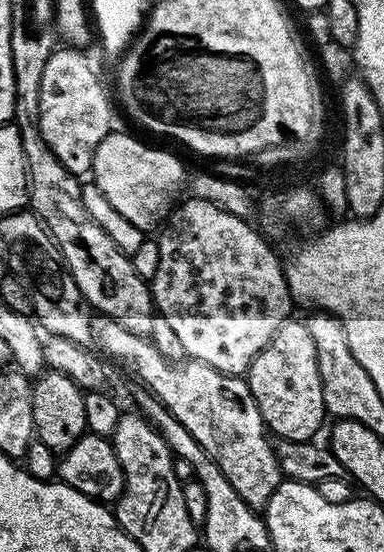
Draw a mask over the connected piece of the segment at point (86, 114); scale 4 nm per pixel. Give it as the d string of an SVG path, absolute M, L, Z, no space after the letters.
M70 45L60 46L45 61L45 73L41 73L41 105L39 128L43 139L51 146L51 152L74 175L83 177L92 170L97 145L112 134L111 99L103 88L97 72L91 68L82 50Z

